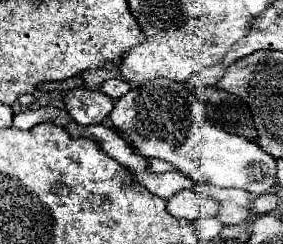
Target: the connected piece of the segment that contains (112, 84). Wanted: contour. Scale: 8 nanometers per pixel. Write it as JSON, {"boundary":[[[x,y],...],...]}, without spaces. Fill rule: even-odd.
{"boundary":[[[108,79],[108,81],[100,87],[100,91],[106,93],[110,99],[118,101],[122,95],[126,95],[126,93],[130,91],[130,85],[128,85],[126,81],[122,81],[122,79]]]}

